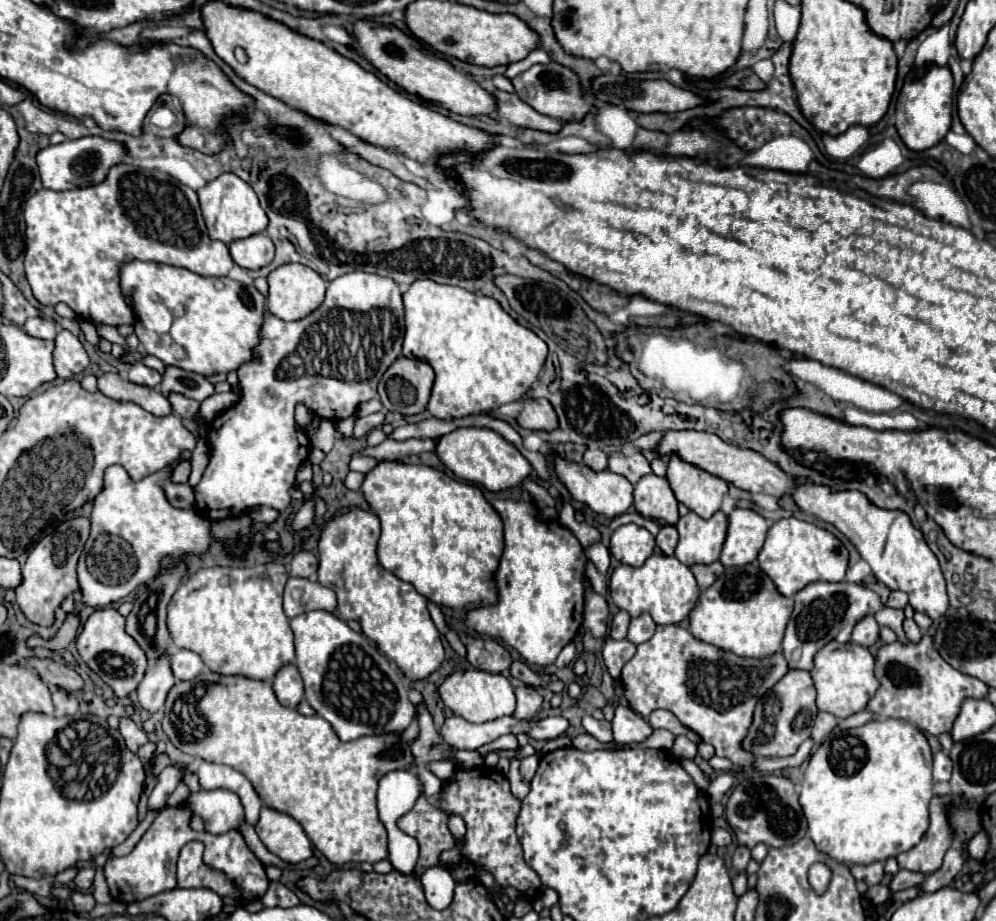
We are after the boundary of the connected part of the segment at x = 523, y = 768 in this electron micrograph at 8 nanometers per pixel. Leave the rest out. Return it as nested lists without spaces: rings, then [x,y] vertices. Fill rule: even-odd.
[[[532,755],[532,757],[524,757],[522,763],[520,763],[520,775],[524,781],[530,781],[538,769],[538,761],[540,761],[540,755]]]

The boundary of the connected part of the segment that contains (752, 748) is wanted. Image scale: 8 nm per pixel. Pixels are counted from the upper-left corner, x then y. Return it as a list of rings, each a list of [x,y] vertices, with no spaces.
[[[790,669],[756,705],[754,723],[748,737],[744,739],[744,749],[762,757],[790,757],[798,751],[802,741],[810,737],[814,717],[818,715],[816,707],[816,689],[812,675],[808,671]]]

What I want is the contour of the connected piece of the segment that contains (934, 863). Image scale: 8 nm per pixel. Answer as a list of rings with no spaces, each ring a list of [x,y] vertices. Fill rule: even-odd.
[[[948,795],[934,797],[930,801],[930,827],[916,847],[912,847],[910,851],[900,853],[896,857],[900,869],[922,871],[926,875],[940,869],[942,859],[952,845],[950,827],[948,827],[946,813],[944,813],[944,807],[948,803],[952,803],[952,797],[948,797]]]

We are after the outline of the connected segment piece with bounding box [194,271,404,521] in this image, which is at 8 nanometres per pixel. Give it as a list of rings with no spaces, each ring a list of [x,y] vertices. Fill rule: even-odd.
[[[346,273],[328,283],[324,303],[308,317],[284,323],[274,315],[266,315],[262,325],[262,339],[256,347],[260,361],[244,363],[238,369],[242,397],[228,411],[218,415],[208,427],[210,463],[202,481],[194,487],[196,511],[210,521],[236,517],[254,505],[268,505],[272,509],[286,509],[290,505],[290,489],[294,485],[298,465],[308,457],[310,440],[294,428],[294,407],[306,405],[314,415],[340,421],[358,411],[358,407],[378,393],[378,383],[386,369],[402,353],[404,341],[404,305],[398,285],[372,273]]]

